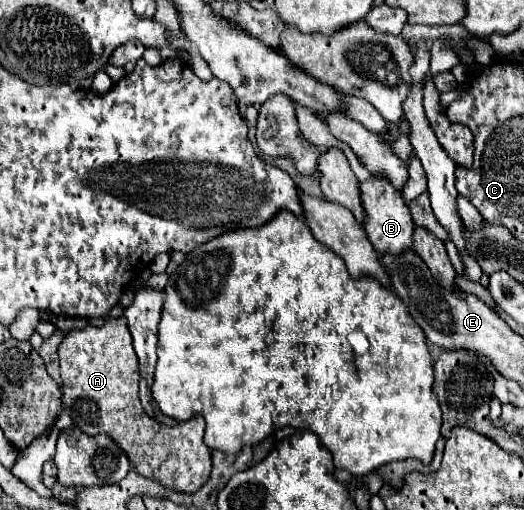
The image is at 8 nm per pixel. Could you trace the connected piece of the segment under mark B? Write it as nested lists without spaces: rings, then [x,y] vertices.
[[[363,182],[361,184],[361,200],[363,208],[367,214],[367,222],[363,224],[367,238],[375,246],[379,254],[393,254],[399,256],[407,250],[413,250],[413,232],[415,232],[415,222],[409,212],[409,206],[401,198],[399,190],[395,190],[389,182]]]

